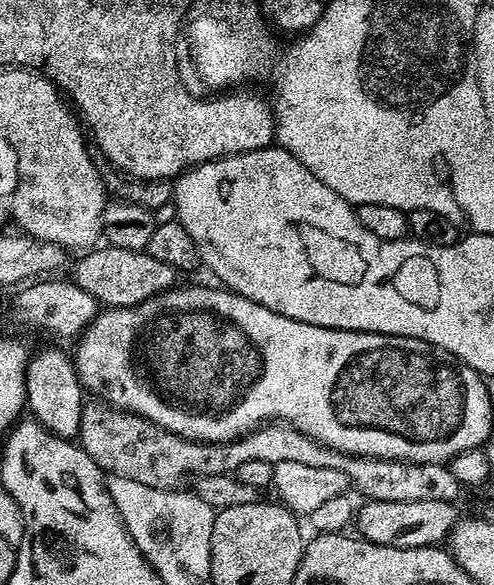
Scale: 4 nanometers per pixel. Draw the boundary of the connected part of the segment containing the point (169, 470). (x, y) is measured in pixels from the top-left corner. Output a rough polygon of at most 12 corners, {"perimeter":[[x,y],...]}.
{"perimeter":[[104,402],[79,443],[109,476],[177,490],[243,462],[327,466],[366,501],[457,502],[444,464],[346,456],[284,422],[201,444]]}

